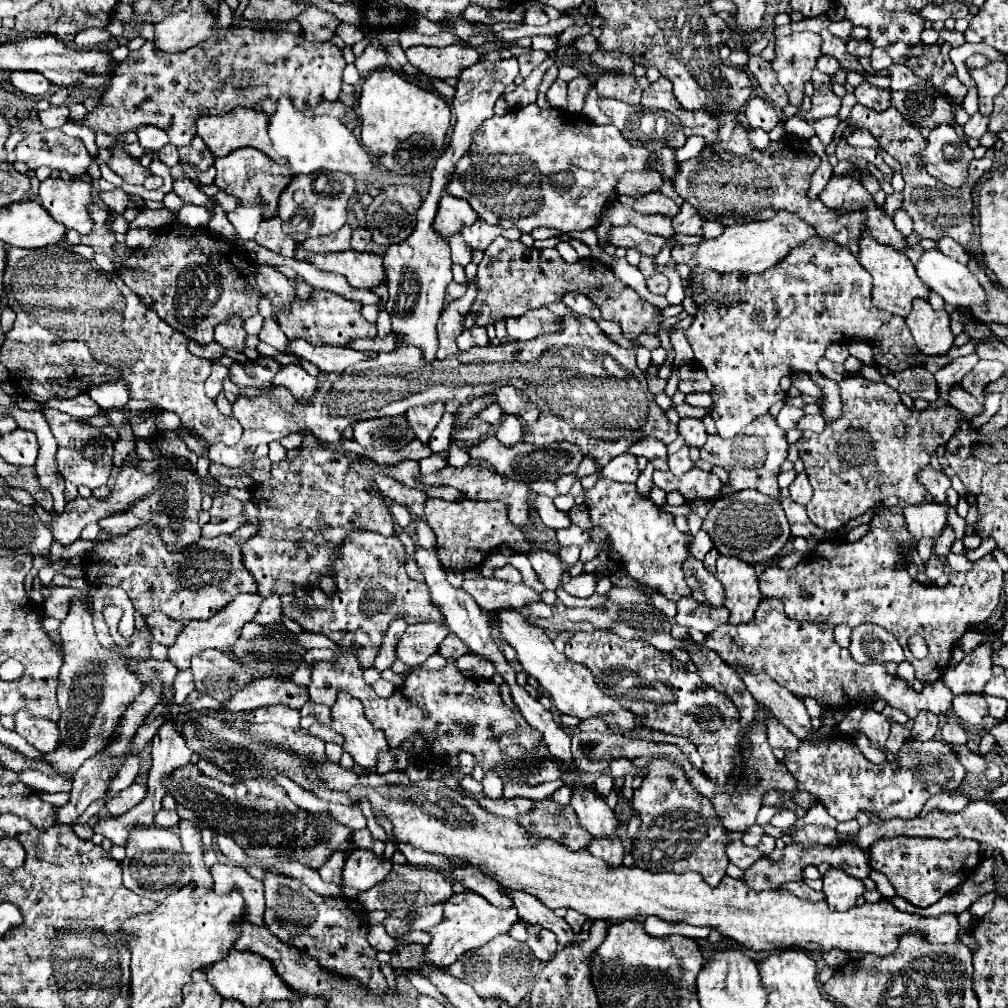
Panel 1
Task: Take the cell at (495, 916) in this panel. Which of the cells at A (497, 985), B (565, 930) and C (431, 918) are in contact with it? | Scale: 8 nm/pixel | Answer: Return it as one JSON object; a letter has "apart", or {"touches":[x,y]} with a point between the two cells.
{"A":{"touches":[477,947]},"B":{"touches":[516,912]},"C":{"touches":[442,920]}}

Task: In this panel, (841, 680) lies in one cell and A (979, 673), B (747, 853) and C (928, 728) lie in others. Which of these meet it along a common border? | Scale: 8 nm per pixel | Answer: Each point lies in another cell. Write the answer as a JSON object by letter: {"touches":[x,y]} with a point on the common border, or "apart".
{"A":{"touches":[947,686]},"B":"apart","C":{"touches":[926,711]}}

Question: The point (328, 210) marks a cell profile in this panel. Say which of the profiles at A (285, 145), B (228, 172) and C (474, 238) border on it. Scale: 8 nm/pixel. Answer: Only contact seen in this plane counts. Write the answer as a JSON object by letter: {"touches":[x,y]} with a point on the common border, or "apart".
{"A":{"touches":[305,173]},"B":{"touches":[281,193]},"C":"apart"}

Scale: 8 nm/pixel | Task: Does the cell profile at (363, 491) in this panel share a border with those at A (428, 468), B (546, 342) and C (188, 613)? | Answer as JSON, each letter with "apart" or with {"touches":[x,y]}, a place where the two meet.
{"A":"apart","B":{"touches":[313,437]},"C":{"touches":[243,561]}}

